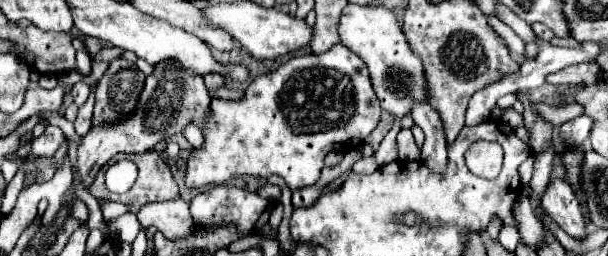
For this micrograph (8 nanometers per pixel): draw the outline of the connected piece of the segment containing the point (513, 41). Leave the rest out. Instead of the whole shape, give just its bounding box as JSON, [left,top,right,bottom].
[489,18,525,62]

